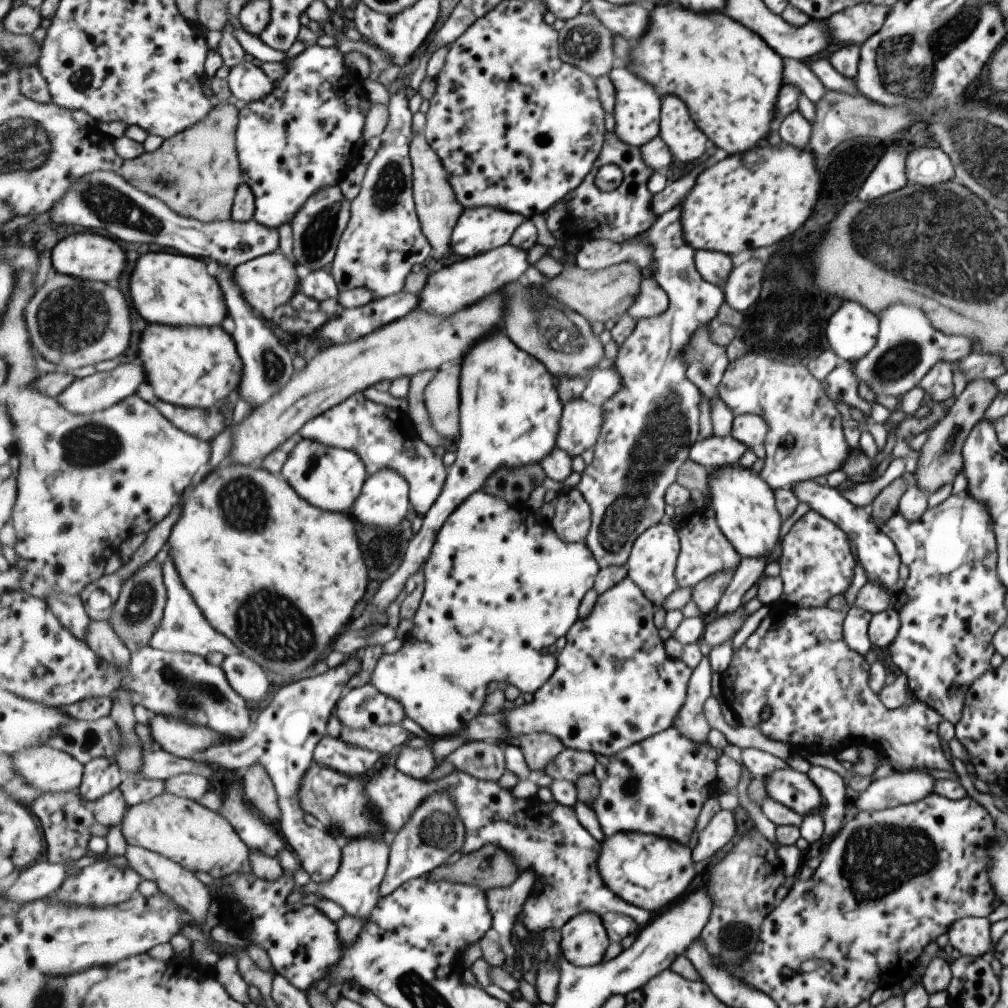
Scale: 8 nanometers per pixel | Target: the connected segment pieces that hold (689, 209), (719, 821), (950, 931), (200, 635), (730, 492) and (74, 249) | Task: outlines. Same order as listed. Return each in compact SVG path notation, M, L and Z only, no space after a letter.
M781 142L779 146L757 145L757 148L751 148L751 152L724 158L706 168L690 196L681 204L685 238L696 250L721 250L725 254L741 254L749 248L753 250L777 244L809 218L811 210L815 208L821 183L814 154L809 148L797 150L793 145Z
M720 810L710 820L708 826L698 836L692 850L695 862L707 860L721 852L731 840L737 838L737 820L729 810Z
M965 916L955 920L945 932L948 943L953 947L954 955L991 958L991 955L987 955L991 950L989 926L986 917Z
M165 545L163 554L165 554L163 571L164 582L168 591L168 602L163 622L161 622L157 632L155 632L150 646L163 651L182 651L197 654L205 658L211 654L211 652L219 652L225 657L235 654L235 644L233 644L225 634L213 628L209 620L203 615L201 608L195 603L188 587L183 583L177 571L175 560L173 560L173 556L171 556L171 546Z
M725 465L708 477L710 506L715 509L719 526L742 557L767 557L779 538L781 514L774 500L774 491L749 467Z
M85 231L75 232L75 234L71 234L59 242L53 250L51 265L57 272L63 273L65 276L74 276L81 280L99 281L107 284L110 280L117 280L123 274L125 262L127 262L127 254L115 240L96 234L95 231Z

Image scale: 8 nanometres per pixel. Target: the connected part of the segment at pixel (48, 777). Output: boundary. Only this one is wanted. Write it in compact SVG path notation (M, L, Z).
M42 745L12 755L25 782L39 792L64 792L81 787L84 765L65 750Z

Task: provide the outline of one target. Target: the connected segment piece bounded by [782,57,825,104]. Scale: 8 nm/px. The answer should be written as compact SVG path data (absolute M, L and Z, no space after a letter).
M782 58L783 78L787 85L793 85L800 93L803 93L813 104L822 97L825 92L821 81L809 70L803 61L790 58Z

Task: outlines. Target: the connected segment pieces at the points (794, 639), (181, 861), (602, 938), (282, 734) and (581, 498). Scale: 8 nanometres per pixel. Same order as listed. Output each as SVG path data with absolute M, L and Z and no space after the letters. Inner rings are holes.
M855 558L854 561L855 568L853 568L853 578L851 578L851 582L849 582L847 590L845 590L842 594L845 599L845 608L842 610L829 610L827 607L809 610L809 608L793 607L787 603L783 603L781 605L771 604L768 614L759 622L756 630L753 634L751 634L751 638L743 644L743 648L739 648L739 650L735 652L732 661L730 662L731 666L729 666L729 668L727 668L722 674L722 692L725 696L725 700L730 708L735 712L740 725L749 728L757 728L757 730L759 730L763 736L769 738L769 740L775 740L777 742L782 742L783 744L788 744L794 750L800 747L806 747L812 750L815 749L818 753L832 755L835 758L839 752L842 752L848 747L859 748L867 745L874 747L884 757L886 757L887 760L889 760L889 764L893 766L891 769L892 772L925 769L945 770L955 773L953 766L948 760L946 760L943 752L941 751L941 744L939 744L938 725L941 720L940 715L935 712L933 708L925 706L925 704L922 704L914 699L910 699L907 704L899 706L897 709L887 710L887 708L884 708L883 704L879 701L878 696L871 692L869 686L867 685L869 665L865 662L864 656L859 656L859 654L855 654L853 650L849 650L849 648L847 648L847 644L845 644L845 642L843 642L843 638L841 638L843 618L845 618L847 610L851 607L851 604L853 604L857 590L859 590L863 584L867 583L867 578L865 578L865 572L863 572L861 564L859 564L857 558ZM765 706L767 706L770 710L769 718L767 718L767 720L761 720L759 716L761 716L761 710L763 710Z
M170 793L161 794L151 802L148 801L129 807L120 828L125 836L125 840L131 846L141 846L145 850L165 856L180 866L191 870L193 873L205 872L219 879L231 876L234 872L253 873L251 849L239 836L235 827L231 826L219 812L205 808L203 804L199 804L199 801Z
M584 912L562 928L562 952L578 967L599 965L611 944L610 933L601 915Z
M355 653L355 656L345 660L345 664L321 674L319 678L305 678L295 684L285 682L275 693L275 698L270 701L269 706L259 714L255 732L251 732L249 738L243 736L243 740L233 740L215 748L207 748L201 756L205 764L223 770L239 770L249 768L253 764L259 764L264 768L275 782L279 794L279 806L283 812L281 833L296 853L297 860L310 873L311 881L318 883L329 882L337 874L342 859L343 843L338 842L327 829L319 830L303 820L306 812L300 805L301 783L307 769L317 763L314 750L328 736L327 724L340 698L348 690L349 680L358 674L359 666L361 656Z
M578 486L559 494L552 528L568 543L586 542L592 527L592 508Z

